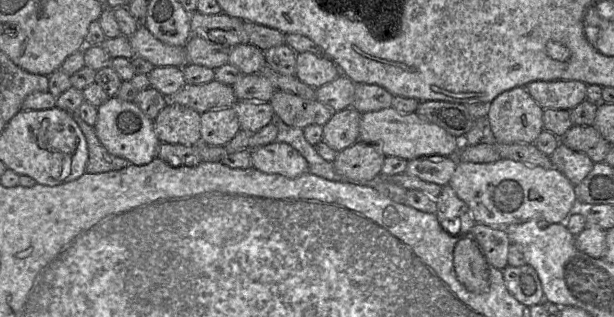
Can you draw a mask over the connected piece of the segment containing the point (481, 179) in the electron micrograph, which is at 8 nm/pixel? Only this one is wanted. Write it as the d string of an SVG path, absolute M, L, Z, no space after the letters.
M500 159L493 163L458 162L449 184L470 208L476 224L505 228L531 219L565 223L577 209L574 185L557 169Z

